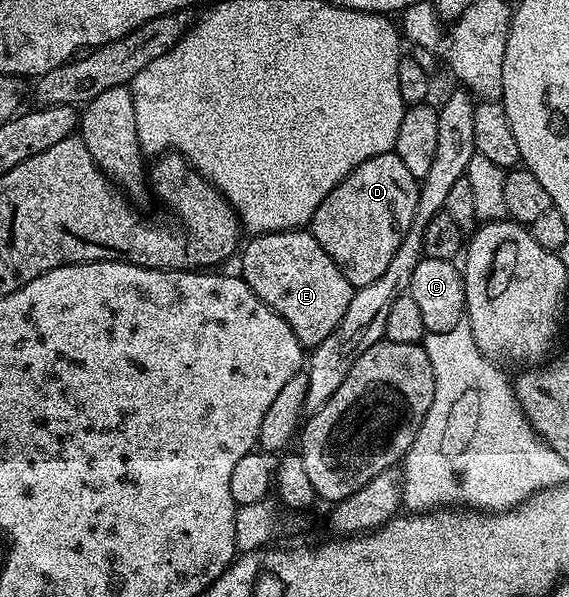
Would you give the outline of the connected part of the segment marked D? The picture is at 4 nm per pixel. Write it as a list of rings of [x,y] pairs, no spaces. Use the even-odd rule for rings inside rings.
[[[392,150],[361,162],[317,206],[309,225],[311,236],[333,258],[337,270],[345,274],[352,289],[377,282],[389,262],[393,262],[393,254],[397,254],[404,234],[411,229],[419,185],[420,181],[409,174],[405,162]]]

